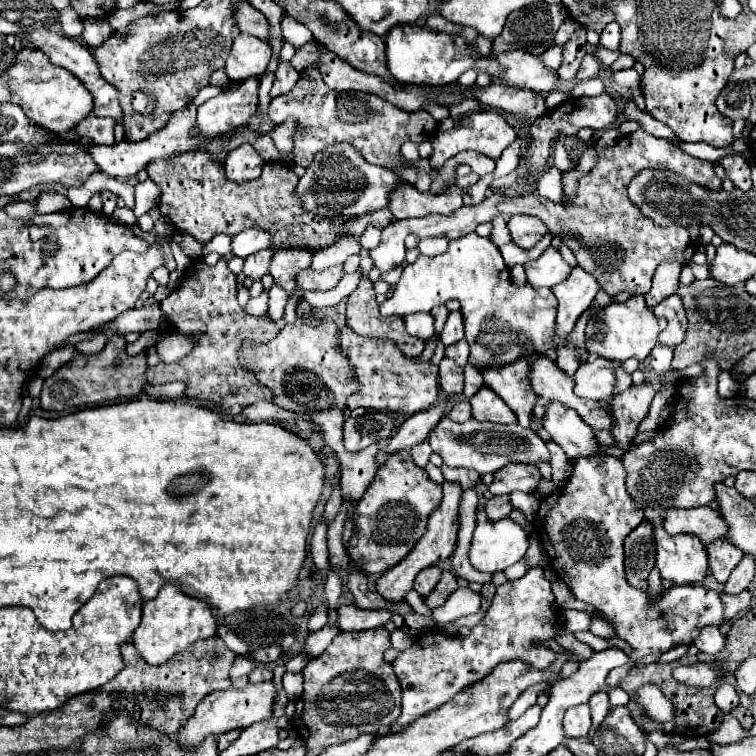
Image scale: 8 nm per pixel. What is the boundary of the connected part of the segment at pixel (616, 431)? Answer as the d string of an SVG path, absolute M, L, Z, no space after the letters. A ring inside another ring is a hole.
M631 386L629 390L613 396L611 408L613 408L613 428L611 434L615 438L617 450L627 450L631 446L631 440L635 440L639 432L641 420L647 416L649 404L655 396L653 386Z

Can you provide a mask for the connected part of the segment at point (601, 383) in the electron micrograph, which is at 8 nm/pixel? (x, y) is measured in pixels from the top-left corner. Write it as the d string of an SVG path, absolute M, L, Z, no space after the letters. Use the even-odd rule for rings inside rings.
M605 358L585 362L575 372L575 394L591 400L609 400L615 386L615 366Z

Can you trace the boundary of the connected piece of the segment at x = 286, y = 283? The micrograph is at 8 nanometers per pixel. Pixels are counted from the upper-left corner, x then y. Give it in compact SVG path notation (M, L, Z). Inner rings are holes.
M289 246L279 248L271 260L269 274L275 278L275 284L289 292L289 298L293 298L297 284L293 280L293 274L297 274L301 268L307 268L311 264L313 250L303 246Z

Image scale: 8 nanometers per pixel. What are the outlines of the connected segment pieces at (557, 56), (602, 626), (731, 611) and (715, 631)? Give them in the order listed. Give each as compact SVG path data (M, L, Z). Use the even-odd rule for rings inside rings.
M553 46L553 48L549 48L541 58L543 58L543 66L545 66L549 72L557 74L557 70L559 70L559 66L561 66L561 62L563 62L561 46Z
M591 618L589 632L597 634L597 636L601 636L601 638L611 638L611 636L615 636L613 628L611 628L611 626L609 626L605 620L601 620L601 618Z
M745 590L743 594L737 594L737 596L723 596L721 598L725 600L725 618L731 620L731 618L741 618L745 612L751 610L753 602L755 602L755 594L751 590Z
M705 626L701 628L701 636L693 644L705 654L717 654L725 646L725 638L717 626Z

